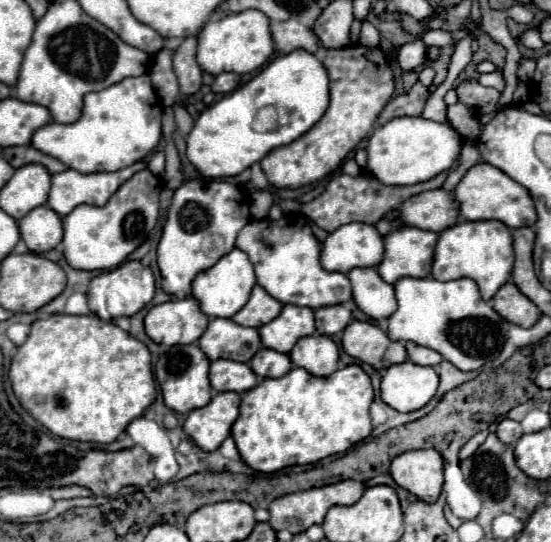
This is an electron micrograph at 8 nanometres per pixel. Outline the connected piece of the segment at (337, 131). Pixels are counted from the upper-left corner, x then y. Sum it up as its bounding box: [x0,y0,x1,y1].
[260,45,392,189]

